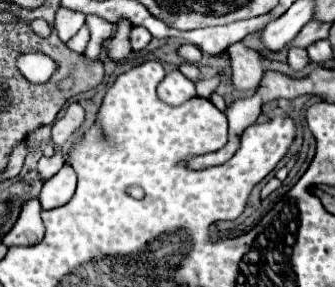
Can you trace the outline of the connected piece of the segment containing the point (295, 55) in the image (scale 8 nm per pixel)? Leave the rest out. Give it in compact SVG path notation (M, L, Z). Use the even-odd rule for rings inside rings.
M291 48L289 50L289 66L293 72L301 72L309 62L311 60L307 56L307 50L303 50L303 48Z

